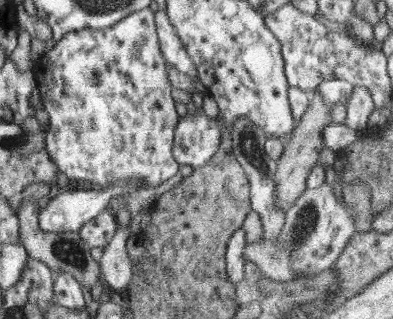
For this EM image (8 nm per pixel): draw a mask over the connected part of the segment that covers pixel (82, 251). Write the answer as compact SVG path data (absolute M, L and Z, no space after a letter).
M25 201L23 207L17 210L17 215L21 215L21 241L26 247L28 255L47 264L54 273L65 270L79 280L81 285L93 287L99 281L102 267L100 262L94 261L91 257L91 245L81 237L79 232L47 233L41 230L37 201Z

